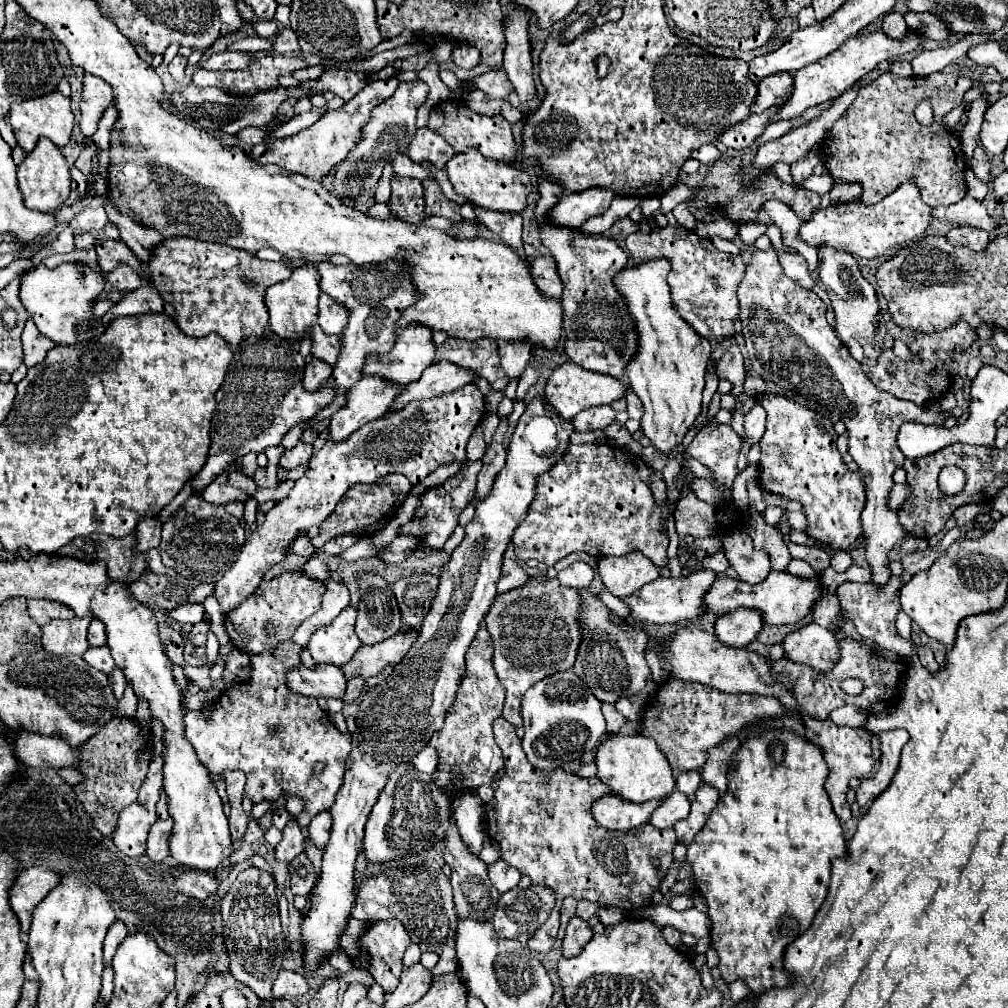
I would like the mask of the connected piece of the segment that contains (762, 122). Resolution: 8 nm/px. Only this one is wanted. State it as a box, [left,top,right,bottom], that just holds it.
[719,108,779,150]

